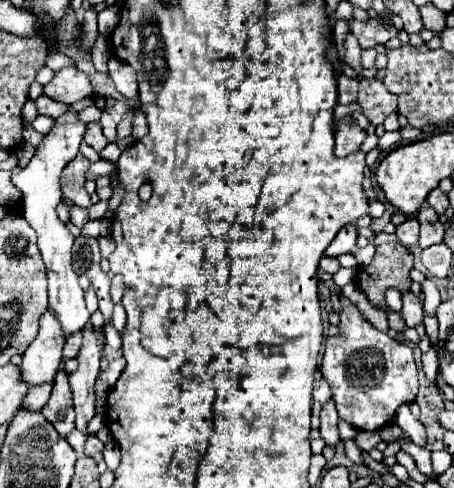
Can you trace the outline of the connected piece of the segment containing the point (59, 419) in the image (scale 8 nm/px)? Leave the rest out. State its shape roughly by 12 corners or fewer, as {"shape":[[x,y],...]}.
{"shape":[[59,370],[43,416],[65,438],[75,430],[69,374]]}

